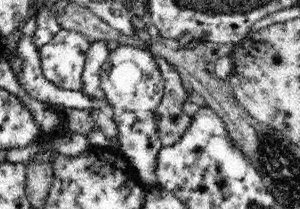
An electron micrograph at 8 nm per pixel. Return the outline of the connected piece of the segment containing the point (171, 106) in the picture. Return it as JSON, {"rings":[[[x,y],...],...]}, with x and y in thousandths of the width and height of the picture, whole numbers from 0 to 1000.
{"rings":[[[510,268],[550,407],[543,464],[503,569],[520,598],[537,689],[567,699],[620,632],[637,589],[637,560],[613,531],[630,455],[613,426],[597,344],[540,268]]]}

